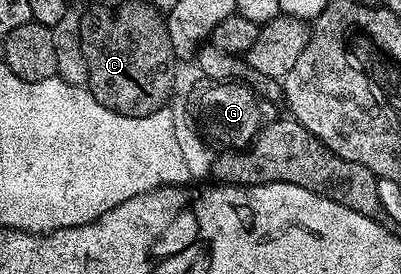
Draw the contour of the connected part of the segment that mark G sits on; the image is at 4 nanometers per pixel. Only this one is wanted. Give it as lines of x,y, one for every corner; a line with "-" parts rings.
204,81
201,84
196,91
194,111
198,116
199,130
204,138
217,148
243,149
255,139
257,133
267,123
273,123
278,118
277,104
273,100
262,98
250,85
240,81
231,83

